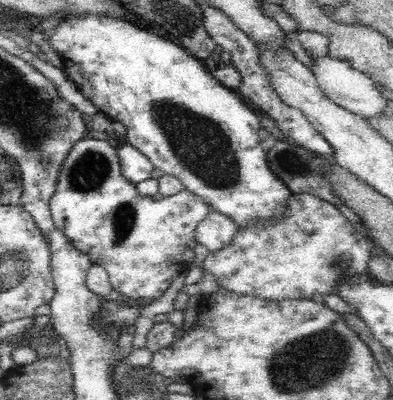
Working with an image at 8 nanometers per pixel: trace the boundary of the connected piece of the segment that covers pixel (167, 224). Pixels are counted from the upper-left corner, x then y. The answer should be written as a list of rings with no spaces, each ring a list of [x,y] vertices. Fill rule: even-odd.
[[[87,137],[78,140],[60,168],[56,192],[48,206],[53,222],[72,246],[90,257],[92,265],[106,268],[112,290],[126,298],[118,302],[99,297],[102,324],[118,324],[126,330],[128,326],[135,326],[141,313],[143,307],[138,300],[160,298],[172,284],[172,278],[186,268],[182,254],[211,206],[186,190],[161,200],[142,196],[136,185],[122,175],[117,153],[107,140]]]

